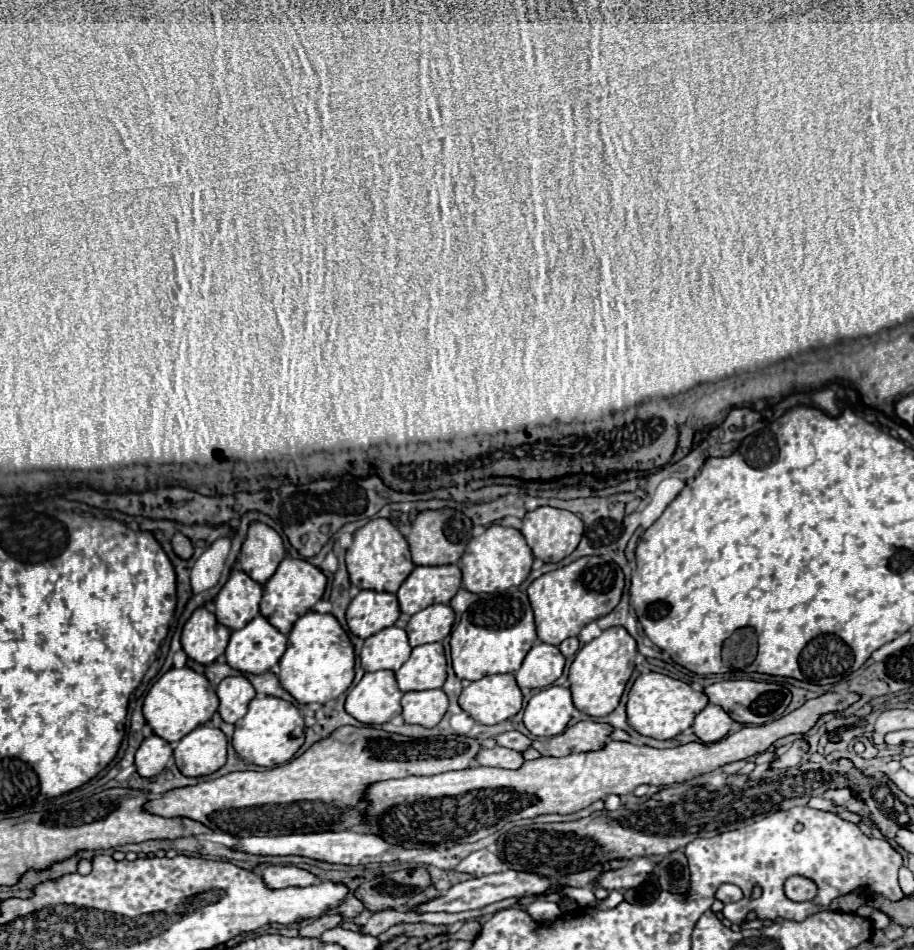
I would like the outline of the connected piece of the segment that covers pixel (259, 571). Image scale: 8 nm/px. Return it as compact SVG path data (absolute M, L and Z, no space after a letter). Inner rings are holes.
M250 522L246 540L238 554L240 568L250 578L264 584L276 572L276 566L282 562L282 558L284 544L280 534L264 522Z

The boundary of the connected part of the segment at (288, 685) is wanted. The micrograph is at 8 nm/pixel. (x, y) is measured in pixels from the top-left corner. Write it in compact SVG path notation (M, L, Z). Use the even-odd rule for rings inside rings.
M310 610L294 622L288 634L288 648L278 662L278 668L280 684L300 704L326 704L346 692L354 680L354 646L332 614Z

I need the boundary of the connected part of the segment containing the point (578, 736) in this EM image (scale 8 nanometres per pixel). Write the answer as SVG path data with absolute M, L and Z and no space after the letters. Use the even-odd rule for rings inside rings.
M576 722L558 736L532 740L532 748L536 748L542 756L564 756L584 750L598 750L600 746L604 746L610 732L612 728L608 724Z

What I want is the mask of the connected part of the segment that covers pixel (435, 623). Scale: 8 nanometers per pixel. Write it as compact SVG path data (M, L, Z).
M432 604L420 612L416 612L408 626L408 638L410 646L430 644L430 642L442 642L454 624L454 610L448 604Z

